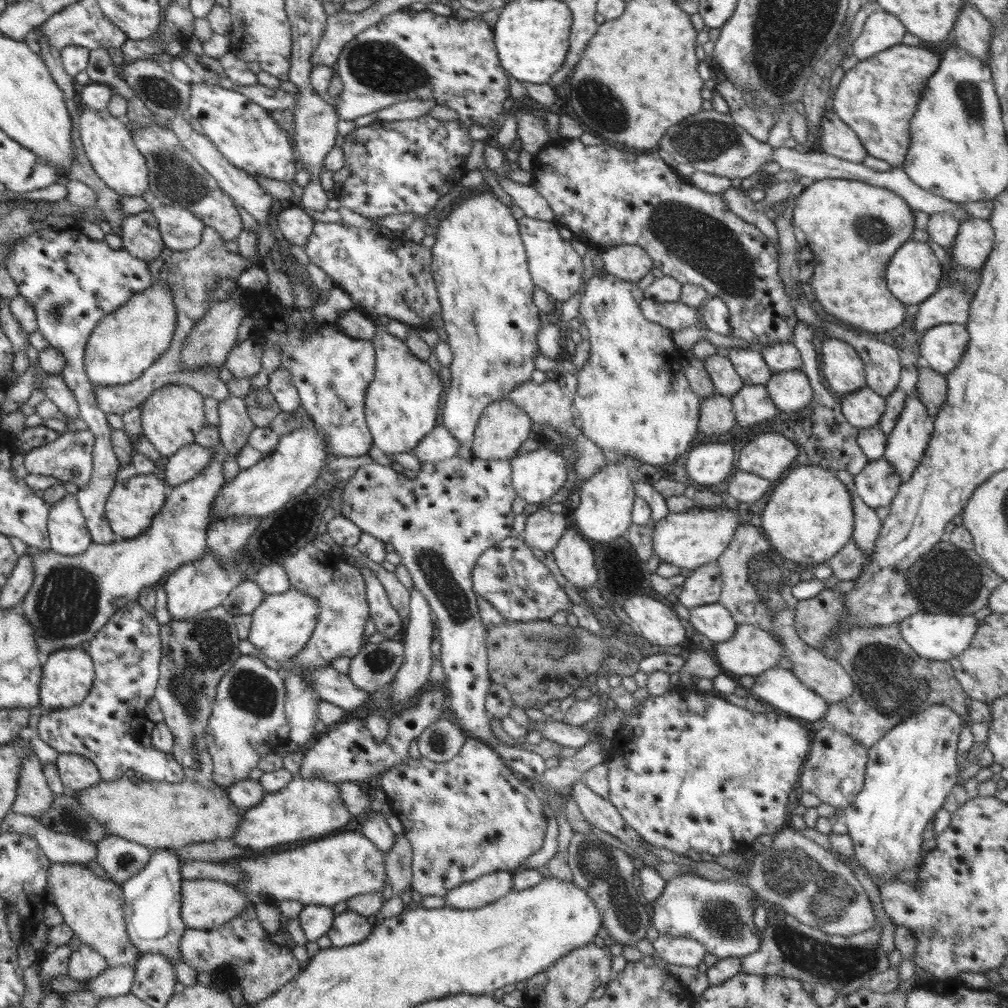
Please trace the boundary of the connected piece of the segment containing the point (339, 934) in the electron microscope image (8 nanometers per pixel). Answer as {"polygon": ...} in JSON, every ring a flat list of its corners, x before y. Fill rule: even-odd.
{"polygon":[[346,910,335,915,332,929,327,936,332,941,333,948,341,948,361,944,370,935,372,928,367,917]]}

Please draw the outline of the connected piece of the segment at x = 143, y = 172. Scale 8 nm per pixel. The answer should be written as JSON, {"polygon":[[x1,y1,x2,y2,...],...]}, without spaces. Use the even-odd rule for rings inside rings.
{"polygon":[[80,106,80,138,85,155,95,173,112,189,123,197,141,197,148,190,147,162,134,144,131,130,119,118,86,106]]}

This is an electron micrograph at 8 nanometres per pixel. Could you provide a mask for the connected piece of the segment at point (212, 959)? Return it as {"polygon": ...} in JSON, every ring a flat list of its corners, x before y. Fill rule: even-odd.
{"polygon":[[253,903,246,905,232,922,226,922,216,930,186,928,180,940,180,957,195,971,211,974,214,971,227,970,234,985,240,985,244,999,251,1007,272,997,280,991,280,987,294,981,303,966,289,948,282,948,270,940,270,935,256,916]]}

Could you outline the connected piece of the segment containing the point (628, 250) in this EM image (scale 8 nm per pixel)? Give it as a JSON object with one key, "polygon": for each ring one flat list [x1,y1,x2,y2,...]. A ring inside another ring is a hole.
{"polygon":[[635,245,612,247,601,251,598,256,604,263,600,271,633,283,644,278,654,267,650,255]]}

